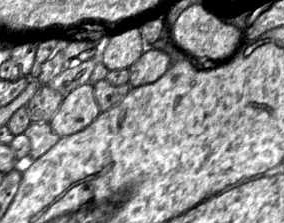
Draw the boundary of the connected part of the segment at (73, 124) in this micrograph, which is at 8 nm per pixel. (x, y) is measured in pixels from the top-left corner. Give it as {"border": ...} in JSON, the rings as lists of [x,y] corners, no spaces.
{"border":[[[86,83],[65,96],[50,124],[59,137],[66,137],[85,129],[100,113],[94,84]]]}

